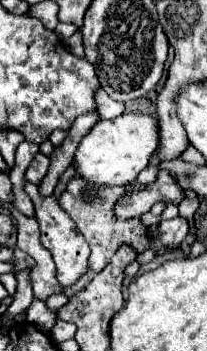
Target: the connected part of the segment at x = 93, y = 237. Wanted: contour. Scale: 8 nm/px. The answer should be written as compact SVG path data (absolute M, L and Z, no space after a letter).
M73 177L73 179L67 183L67 189L61 193L59 205L61 205L63 211L75 221L77 229L81 231L81 235L85 237L85 241L87 241L89 247L91 247L89 269L87 269L87 273L85 273L75 285L63 289L63 293L65 293L67 297L71 297L71 295L75 295L77 291L81 291L83 285L87 285L87 283L111 261L111 257L115 255L115 251L117 251L123 243L129 243L131 247L135 247L137 253L143 253L145 249L151 247L149 237L147 237L147 229L141 225L139 217L127 219L127 221L119 221L119 219L113 215L113 205L115 205L117 197L123 195L125 191L127 191L125 187L95 187L95 185L89 185L87 181L83 181L81 177Z

